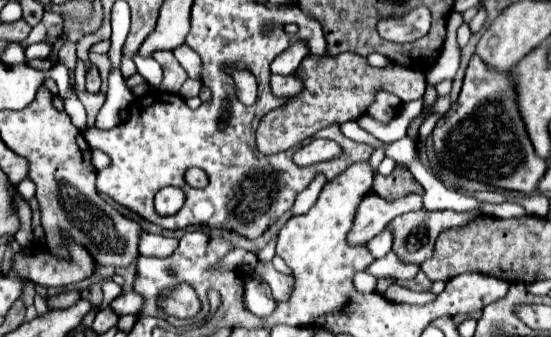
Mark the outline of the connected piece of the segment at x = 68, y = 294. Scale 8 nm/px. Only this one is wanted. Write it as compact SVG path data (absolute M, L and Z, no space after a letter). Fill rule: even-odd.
M64 290L64 292L56 294L56 296L50 296L50 298L48 298L48 306L50 306L50 308L68 308L68 306L72 306L78 298L80 298L80 292L76 292L76 290Z

